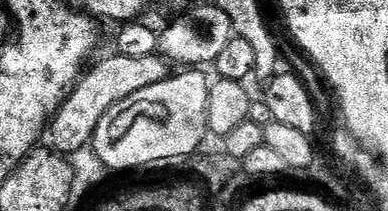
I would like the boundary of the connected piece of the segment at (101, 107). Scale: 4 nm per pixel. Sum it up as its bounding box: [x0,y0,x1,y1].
[51,53,171,153]

